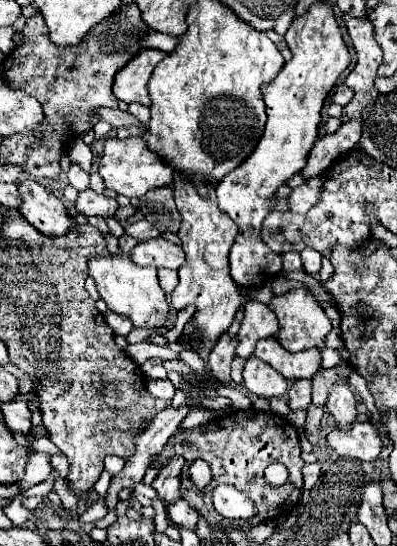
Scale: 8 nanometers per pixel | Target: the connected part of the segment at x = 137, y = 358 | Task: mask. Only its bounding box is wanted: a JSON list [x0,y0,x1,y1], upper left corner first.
[127,343,173,365]

